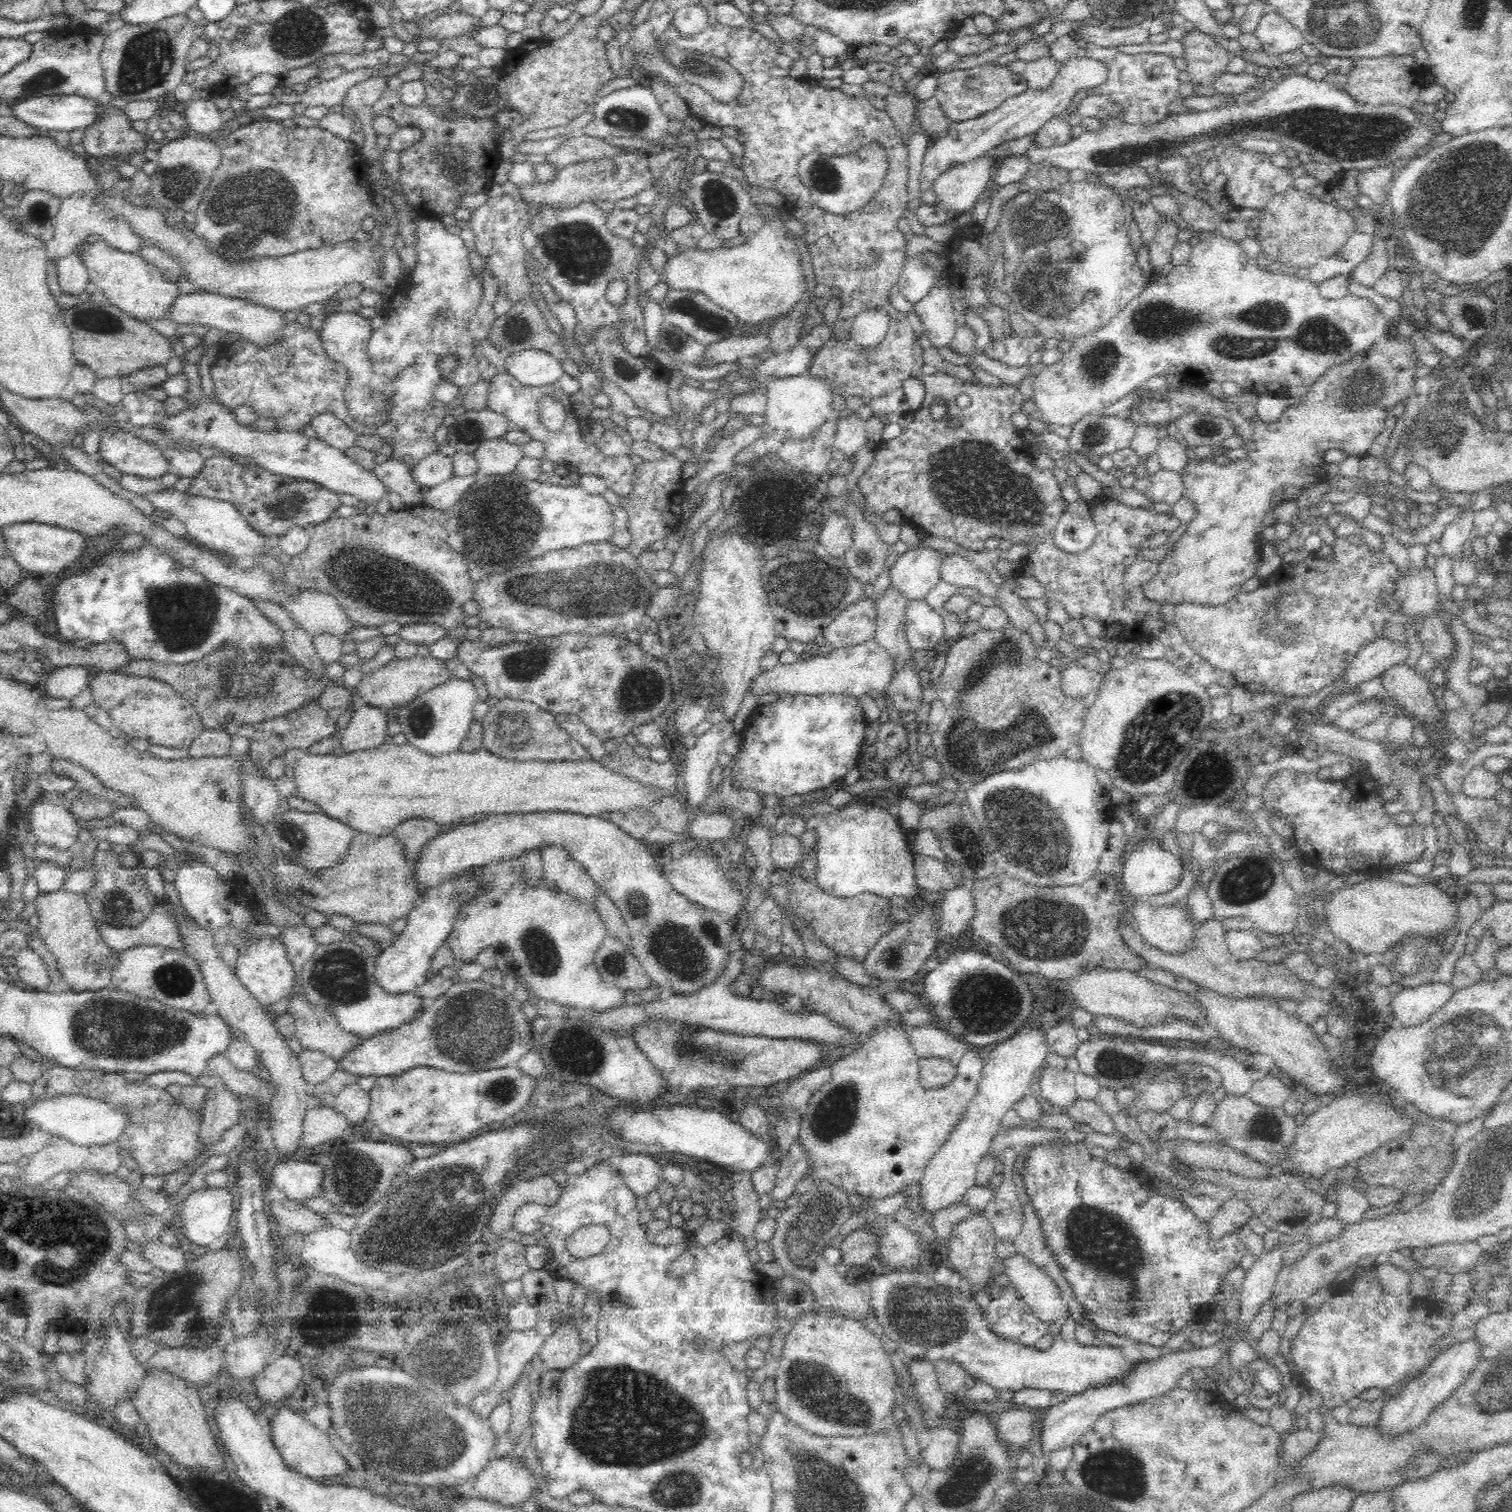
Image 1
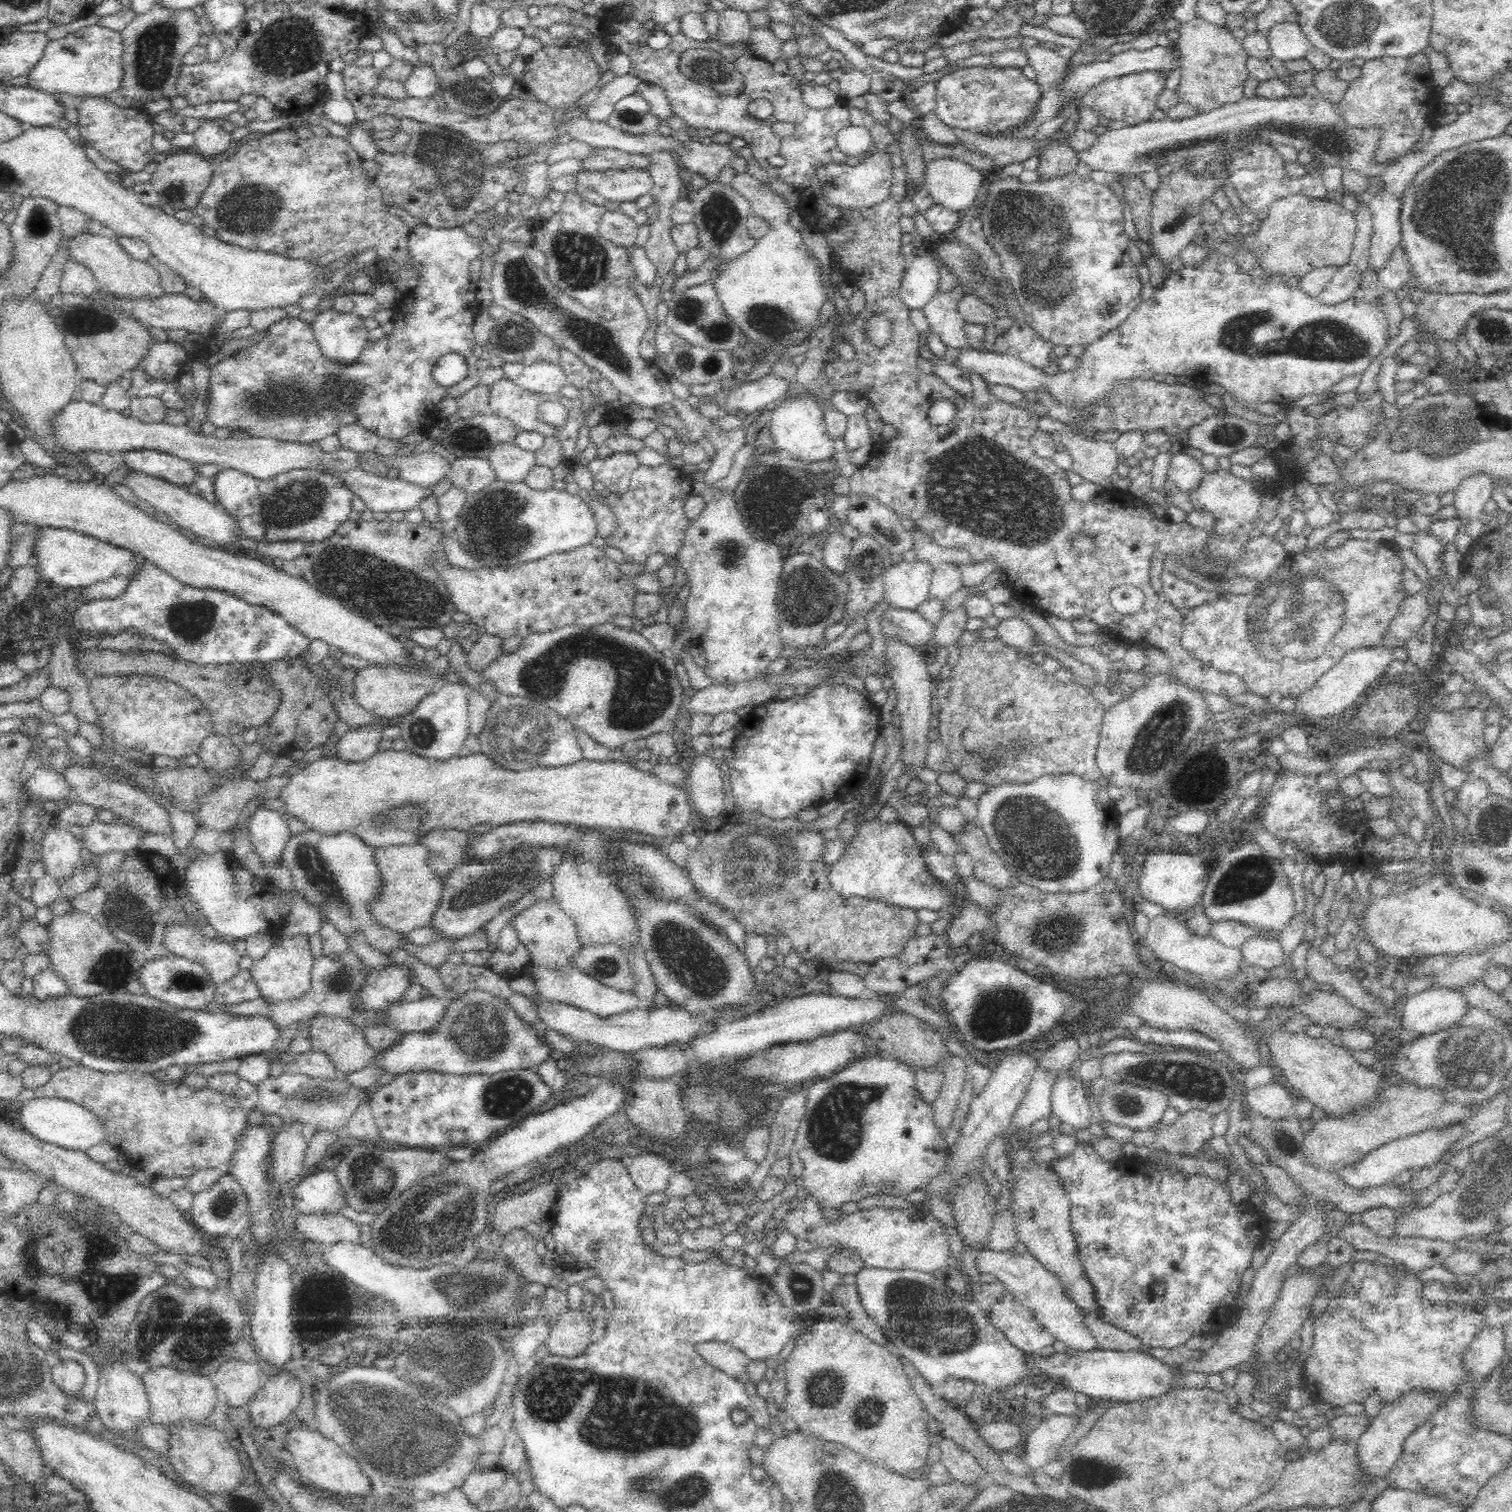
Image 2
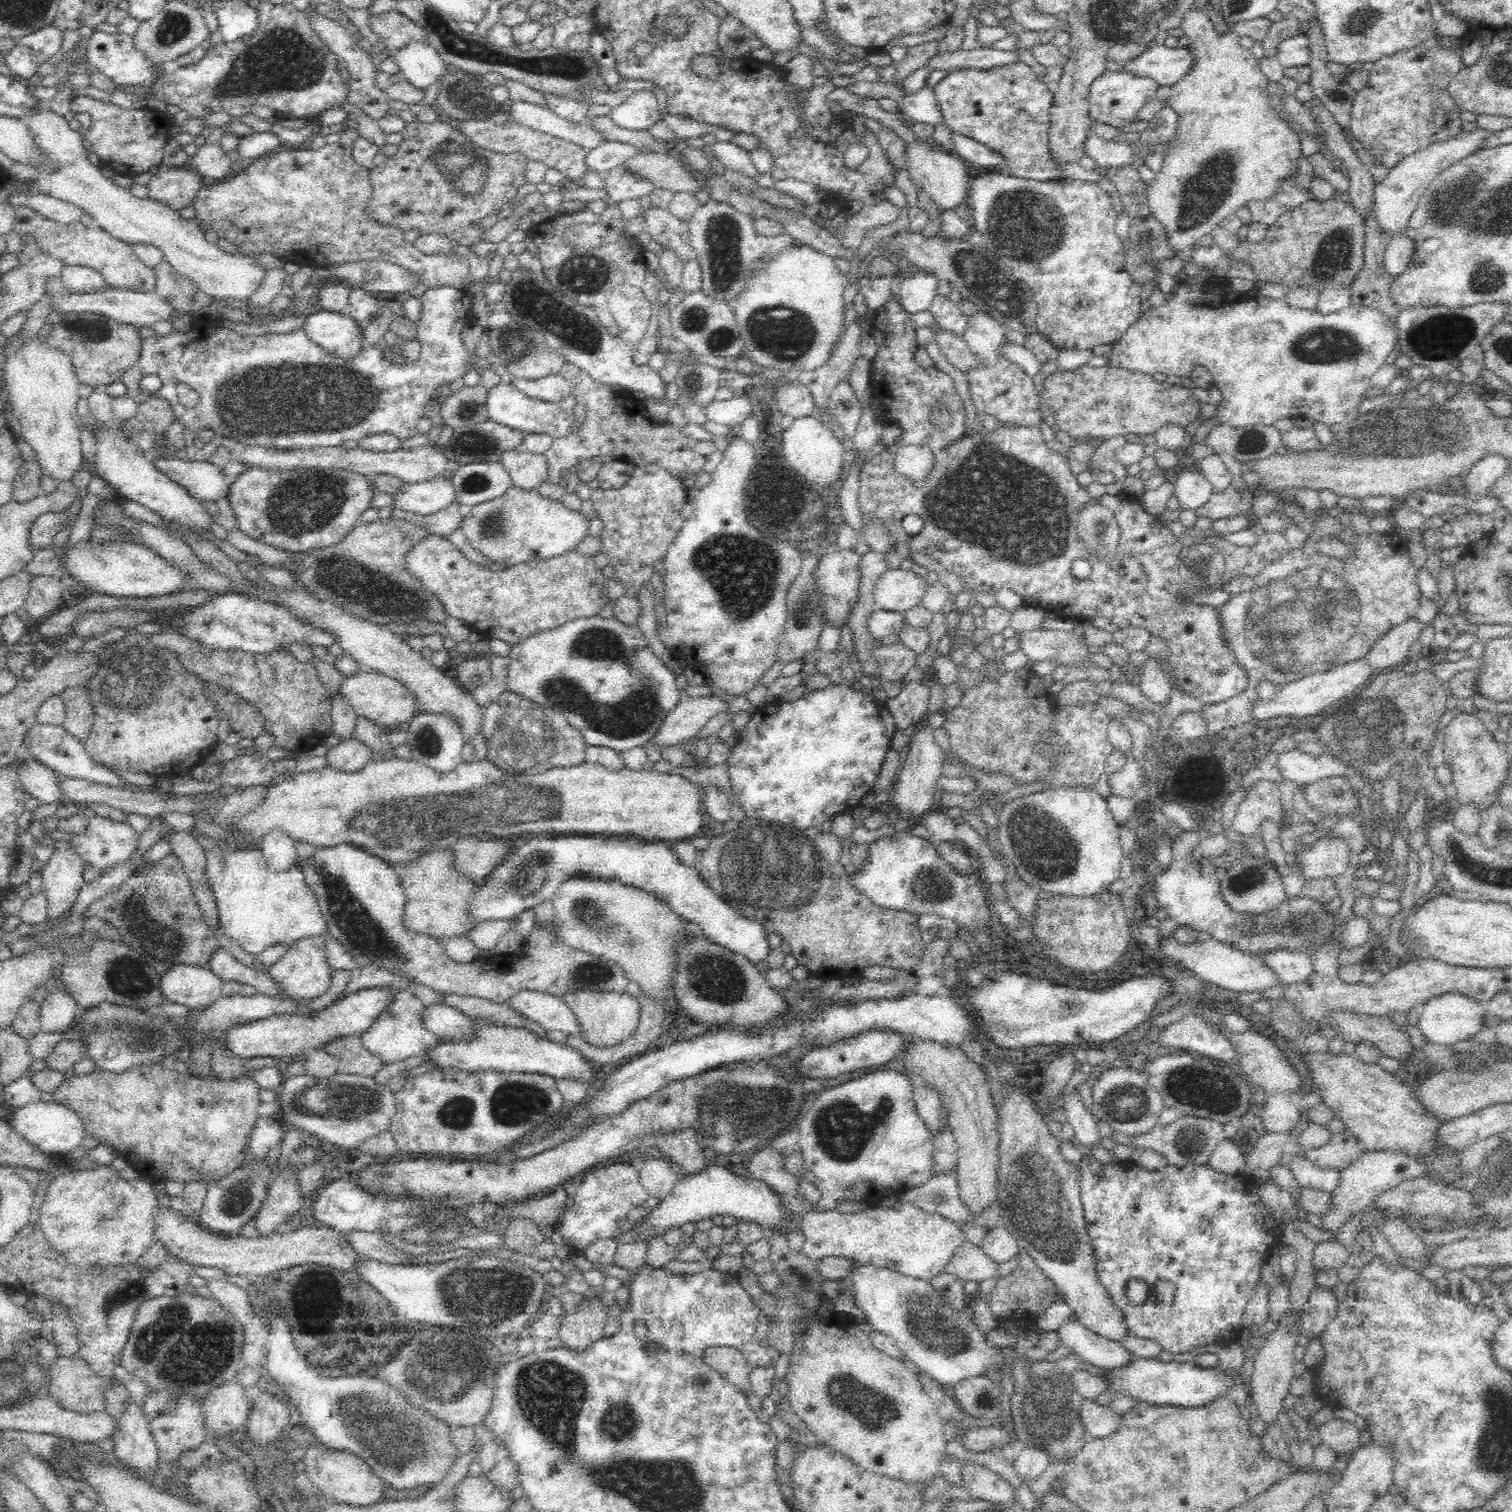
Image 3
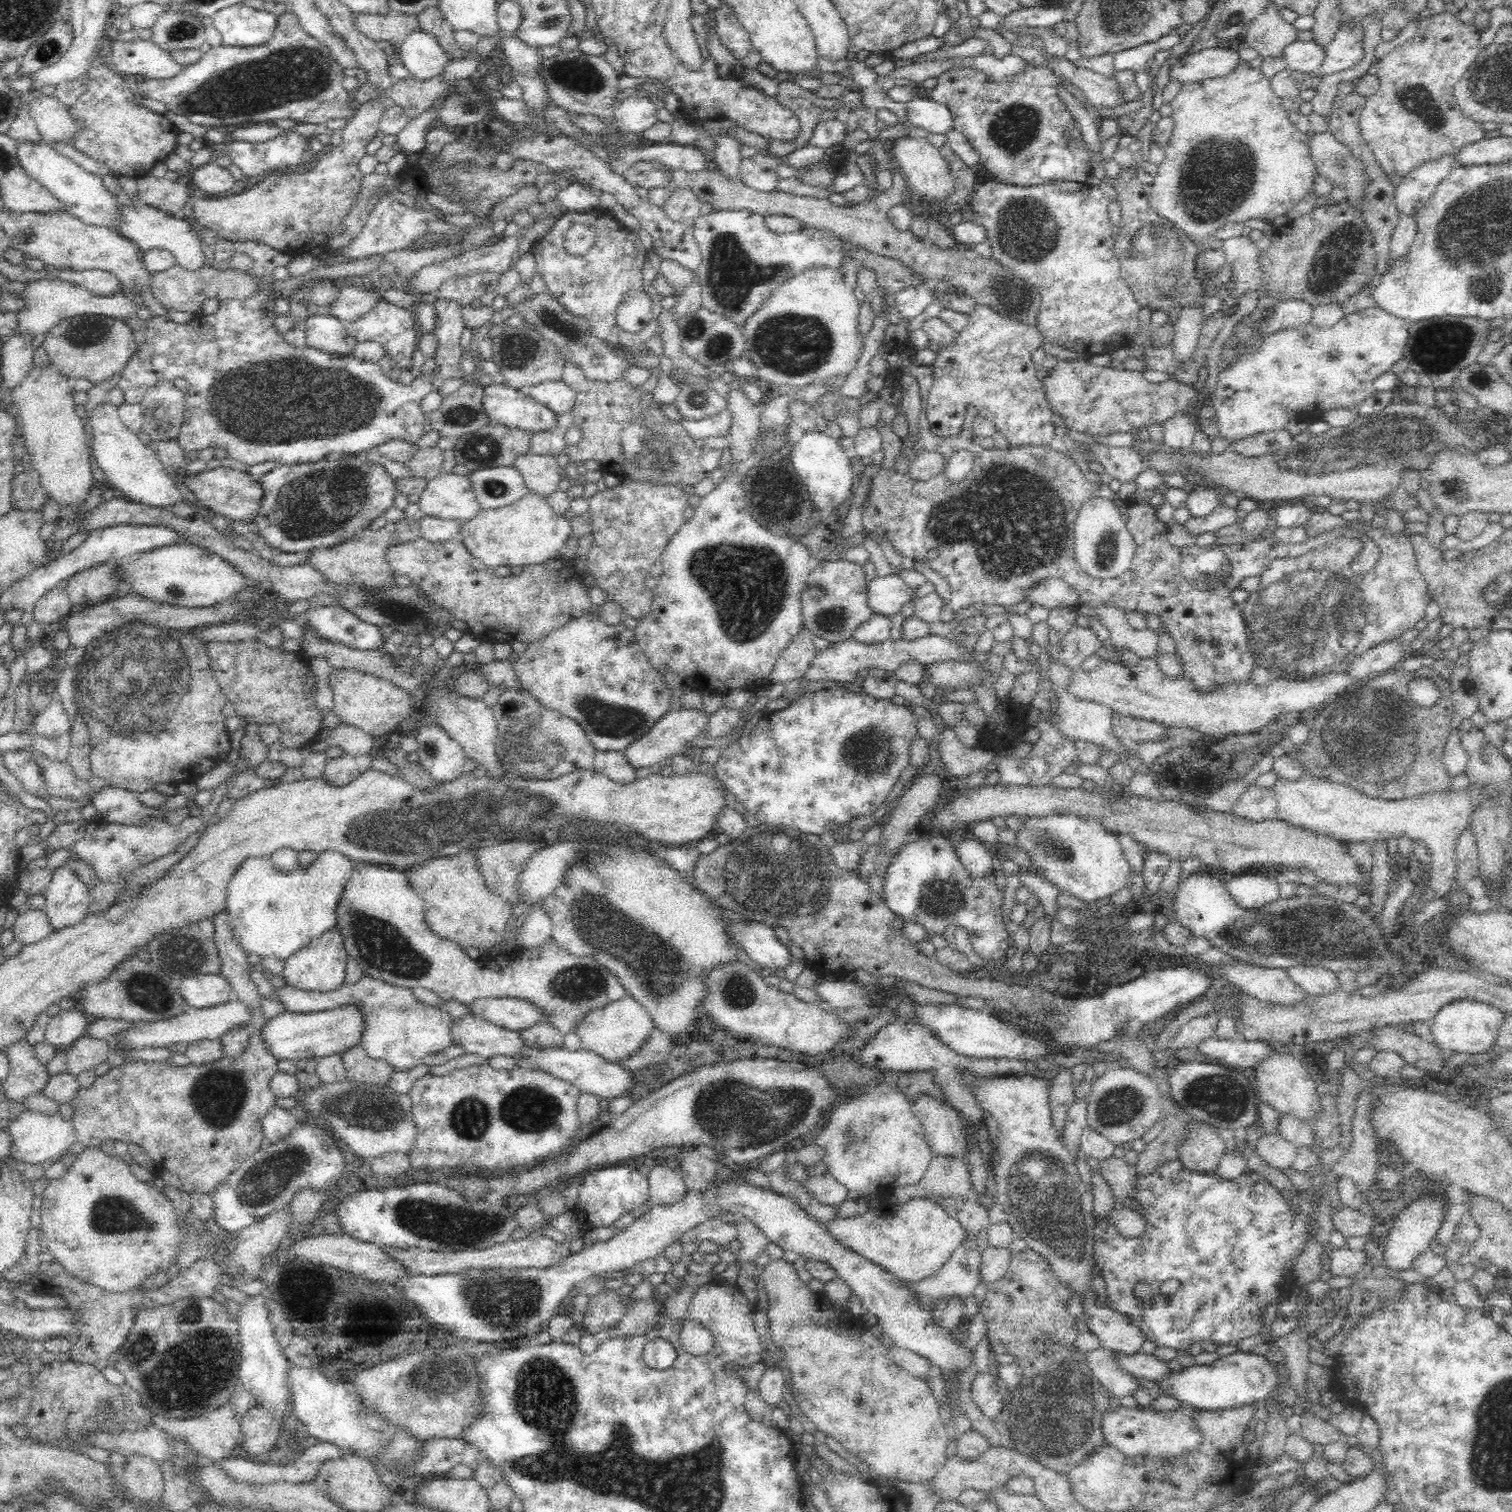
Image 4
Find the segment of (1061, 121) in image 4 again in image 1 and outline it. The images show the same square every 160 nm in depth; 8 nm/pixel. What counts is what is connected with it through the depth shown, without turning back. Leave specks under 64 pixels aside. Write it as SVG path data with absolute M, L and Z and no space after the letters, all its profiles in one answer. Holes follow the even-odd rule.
M995 62L979 65L970 70L949 70L937 74L937 89L935 97L940 103L942 112L948 119L954 122L968 120L972 117L984 114L1000 106L1007 98L1019 95L1027 89L1023 77L1010 71L1007 65L999 65ZM968 76L974 76L981 80L978 89L967 89L965 80Z

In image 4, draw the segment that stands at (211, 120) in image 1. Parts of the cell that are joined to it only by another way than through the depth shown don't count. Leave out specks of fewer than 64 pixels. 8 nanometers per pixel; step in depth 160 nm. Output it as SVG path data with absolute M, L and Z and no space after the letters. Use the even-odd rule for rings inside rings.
M215 158L188 172L191 183L203 190L208 196L219 197L228 194L235 180L226 168L216 163Z

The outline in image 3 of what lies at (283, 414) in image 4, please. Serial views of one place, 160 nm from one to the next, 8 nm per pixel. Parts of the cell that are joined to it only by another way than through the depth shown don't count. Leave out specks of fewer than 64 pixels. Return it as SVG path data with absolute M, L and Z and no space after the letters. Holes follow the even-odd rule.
M441 285L438 288L428 288L422 298L420 298L420 316L414 321L416 326L416 339L420 344L420 354L416 360L406 360L406 362L390 362L382 350L376 345L364 344L360 354L353 360L343 360L332 354L325 352L323 348L320 348L315 342L312 342L304 329L294 330L290 334L278 334L278 333L266 333L259 336L240 336L234 330L229 327L225 330L216 330L216 322L212 322L208 328L212 330L202 330L202 322L198 326L196 332L172 332L166 335L154 335L143 339L141 346L140 359L136 365L133 365L128 371L125 371L121 382L126 386L127 393L137 403L146 402L153 396L156 398L162 398L170 403L173 408L175 418L184 425L184 430L192 430L195 436L198 436L200 429L210 429L212 432L223 436L224 438L232 438L239 441L240 444L263 444L272 445L276 448L293 449L293 448L308 448L308 447L335 447L343 445L346 441L352 440L357 442L359 438L363 436L370 436L375 434L390 434L400 441L404 441L408 438L412 438L418 434L417 423L424 414L424 406L432 400L432 394L440 388L440 386L456 386L456 383L461 383L463 377L475 368L475 365L470 364L470 356L464 348L464 342L462 342L462 332L466 328L474 325L474 312L472 305L472 296L468 294L464 289L455 288L452 285ZM149 375L156 375L162 380L161 387L154 394L143 392L140 389L140 381L142 378ZM186 384L190 386L193 394L196 396L195 406L193 408L187 408L180 403L176 394L176 385Z

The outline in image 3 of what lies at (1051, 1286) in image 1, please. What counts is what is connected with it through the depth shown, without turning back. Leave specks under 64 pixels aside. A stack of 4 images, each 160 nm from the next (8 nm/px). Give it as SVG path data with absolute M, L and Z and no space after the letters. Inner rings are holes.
M965 1241L952 1256L951 1263L946 1267L946 1272L954 1275L960 1281L982 1282L983 1280L998 1276L1000 1266L987 1256L981 1248ZM1072 1314L1068 1322L1060 1324L1055 1332L1062 1346L1070 1348L1073 1355L1098 1368L1108 1370L1135 1357L1119 1342L1098 1336L1091 1329L1085 1328L1076 1314Z

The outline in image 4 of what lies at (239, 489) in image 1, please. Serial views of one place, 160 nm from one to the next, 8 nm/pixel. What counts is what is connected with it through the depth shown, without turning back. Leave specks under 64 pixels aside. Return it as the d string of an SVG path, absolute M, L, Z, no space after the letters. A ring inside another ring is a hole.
M333 454L318 462L306 464L280 464L258 477L261 500L251 523L259 536L279 552L308 552L314 549L327 549L338 543L350 540L356 532L383 516L392 506L398 493L394 479L384 466L372 463L360 455Z

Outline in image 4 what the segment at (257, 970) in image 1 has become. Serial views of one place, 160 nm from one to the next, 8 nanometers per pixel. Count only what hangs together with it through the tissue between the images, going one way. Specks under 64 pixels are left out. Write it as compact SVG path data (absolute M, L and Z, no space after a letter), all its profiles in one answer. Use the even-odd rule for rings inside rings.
M332 928L322 936L312 939L310 943L299 948L284 962L282 978L286 984L291 984L297 990L324 993L337 990L344 984L346 963L349 956L344 950L340 933Z

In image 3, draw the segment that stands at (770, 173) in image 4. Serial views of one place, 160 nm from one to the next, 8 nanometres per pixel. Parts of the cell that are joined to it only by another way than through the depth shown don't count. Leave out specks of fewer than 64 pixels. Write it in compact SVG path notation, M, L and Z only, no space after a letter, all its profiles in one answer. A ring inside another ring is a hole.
M729 141L714 142L710 145L712 156L724 166L725 169L734 170L758 182L757 168L753 165L746 149L740 148Z

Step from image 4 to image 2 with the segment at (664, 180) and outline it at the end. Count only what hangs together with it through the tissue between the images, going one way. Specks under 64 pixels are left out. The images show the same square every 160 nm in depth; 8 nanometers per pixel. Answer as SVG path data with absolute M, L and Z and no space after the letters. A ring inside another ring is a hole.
M648 168L582 170L573 175L580 190L594 190L608 202L636 201L640 196L650 195L653 185Z

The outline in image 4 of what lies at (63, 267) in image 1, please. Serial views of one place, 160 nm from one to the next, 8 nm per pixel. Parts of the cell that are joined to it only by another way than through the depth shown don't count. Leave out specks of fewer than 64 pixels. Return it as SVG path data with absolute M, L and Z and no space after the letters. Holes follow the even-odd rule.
M54 269L53 277L73 285L82 285L94 296L111 296L121 289L120 284L113 279L112 274L102 270L72 270Z

